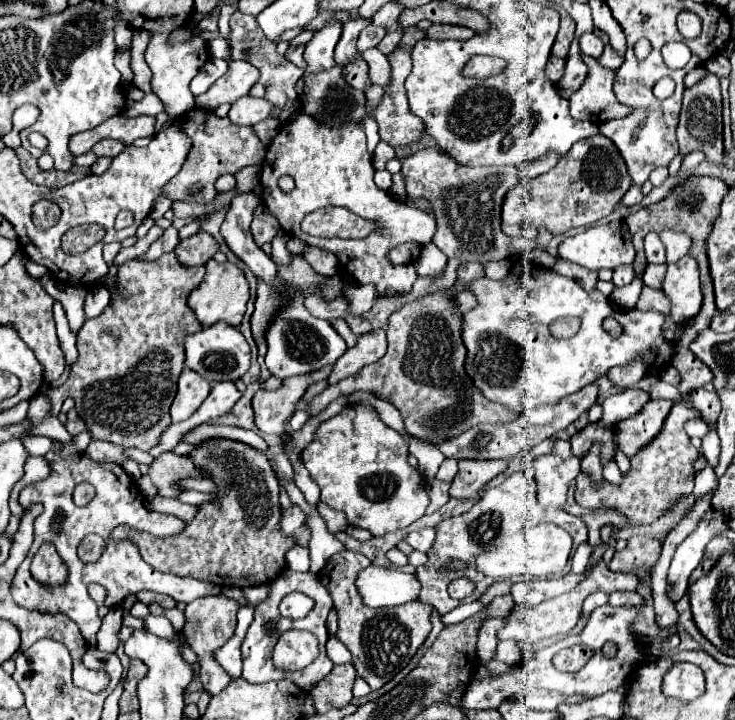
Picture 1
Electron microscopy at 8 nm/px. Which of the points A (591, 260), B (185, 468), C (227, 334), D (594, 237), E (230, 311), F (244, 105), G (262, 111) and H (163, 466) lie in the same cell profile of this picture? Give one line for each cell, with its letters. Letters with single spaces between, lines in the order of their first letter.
A D
B H
C
E
F G

